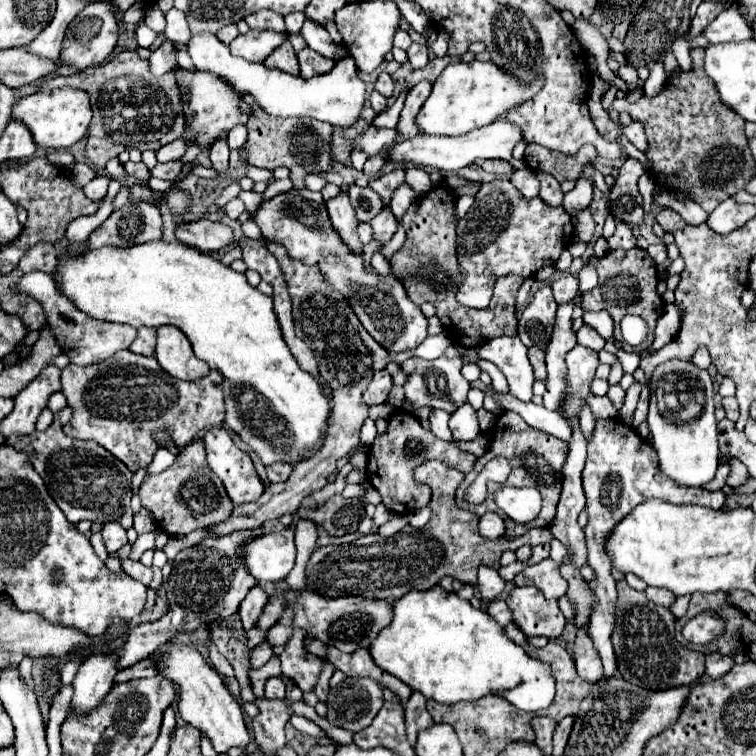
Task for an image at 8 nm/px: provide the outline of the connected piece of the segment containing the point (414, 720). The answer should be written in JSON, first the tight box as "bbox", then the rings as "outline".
{"bbox":[404,692,434,746],"outline":[[[412,692],[410,700],[404,706],[404,714],[406,714],[406,736],[408,736],[408,742],[412,746],[416,746],[418,732],[422,728],[428,728],[428,726],[434,724],[432,716],[426,710],[426,698],[420,692]]]}

